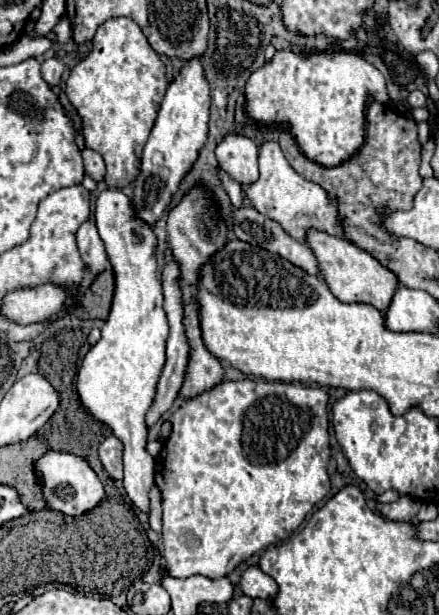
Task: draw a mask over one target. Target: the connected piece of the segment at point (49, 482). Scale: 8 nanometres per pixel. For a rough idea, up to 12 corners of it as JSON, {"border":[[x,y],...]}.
{"border":[[50,449],[34,473],[50,509],[72,517],[106,497],[80,455]]}

